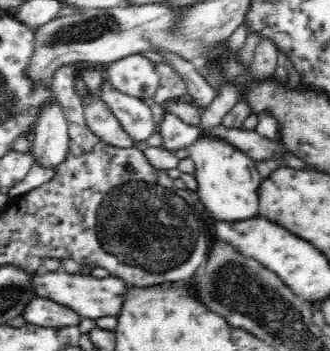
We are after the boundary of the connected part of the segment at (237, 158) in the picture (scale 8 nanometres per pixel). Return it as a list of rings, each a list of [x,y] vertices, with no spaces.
[[[198,138],[187,149],[195,164],[196,191],[211,218],[216,221],[245,221],[257,215],[257,191],[263,177],[259,175],[254,159],[223,138]]]

